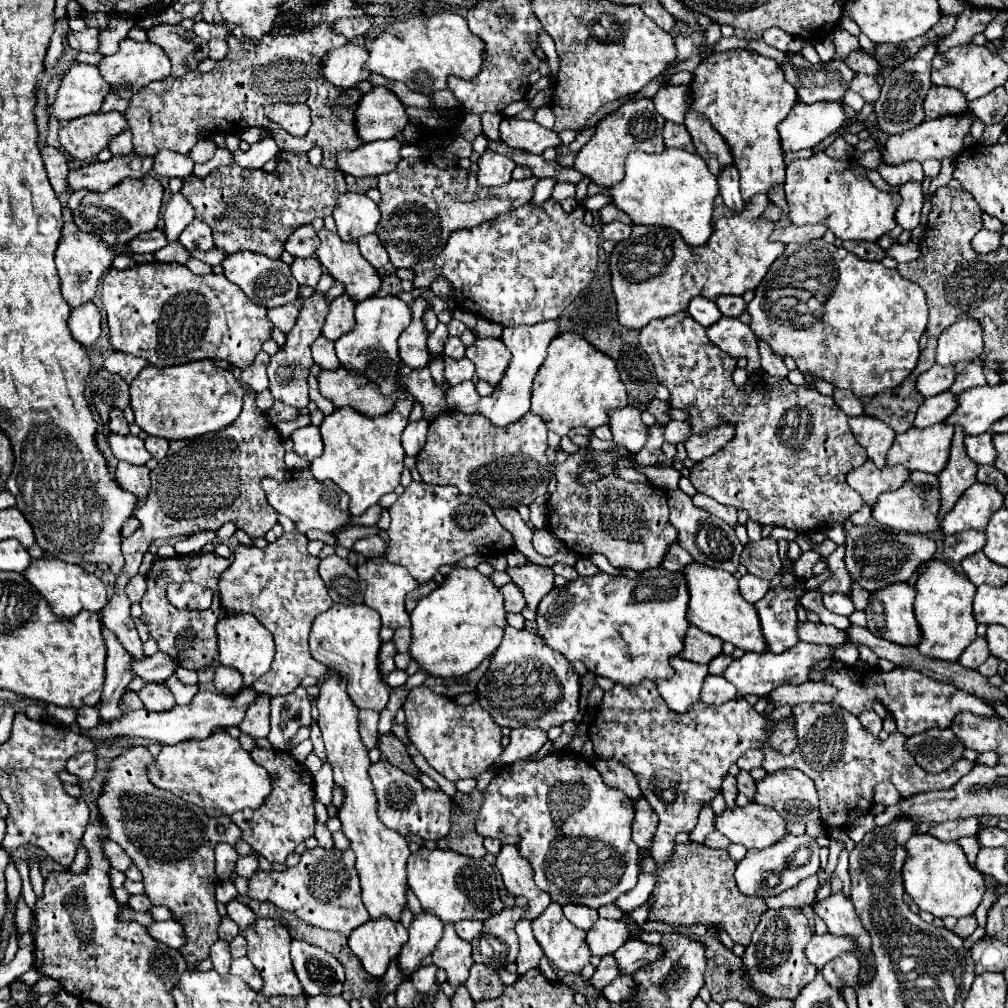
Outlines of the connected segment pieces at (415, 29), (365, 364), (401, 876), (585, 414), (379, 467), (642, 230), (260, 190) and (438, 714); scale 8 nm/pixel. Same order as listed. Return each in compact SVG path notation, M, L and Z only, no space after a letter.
M439 12L433 16L413 16L395 22L381 32L369 46L365 68L389 80L405 82L415 92L433 92L447 88L447 76L471 80L485 58L485 44L479 36L471 34L467 20L453 12Z
M371 296L357 304L355 320L357 320L355 328L351 332L343 334L335 342L335 350L337 350L341 368L369 378L369 382L377 384L385 396L399 392L399 390L407 392L407 388L399 382L401 358L399 358L399 350L397 350L397 338L411 324L409 306L395 296Z
M329 674L323 680L317 698L317 710L319 710L317 724L323 734L327 760L333 766L335 784L345 790L345 802L337 816L343 822L343 832L351 840L351 850L357 856L355 868L361 878L363 904L373 920L387 916L399 922L401 912L407 906L407 856L411 852L407 848L407 840L399 832L381 824L377 818L375 792L371 778L367 774L371 762L367 756L367 748L363 748L357 730L359 710L355 708L355 704L351 704L351 698L347 696L347 682L343 680L343 676Z
M557 334L547 352L547 360L533 382L531 412L543 418L549 432L565 436L579 426L595 430L607 424L607 410L627 406L627 390L619 378L617 364L613 358L593 348L581 334Z
M407 394L399 398L391 412L375 418L367 418L353 408L337 408L325 416L321 424L321 438L325 444L323 454L311 462L311 472L317 480L333 480L343 492L351 496L349 512L361 516L369 506L377 504L379 498L387 492L393 492L399 486L403 472L405 450L401 446L401 434L409 424L409 414L415 404L415 398Z
M755 196L751 204L745 204L743 212L735 212L727 206L717 206L713 210L713 234L703 246L689 246L679 232L663 226L633 226L629 240L615 246L611 256L611 284L617 298L619 322L627 328L643 328L655 318L665 318L687 310L687 304L695 296L705 296L715 300L721 294L743 294L755 290L755 286L767 274L767 268L783 252L783 244L771 242L769 236L775 230L771 220L763 220L763 208L767 206L767 196Z
M281 150L277 158L277 174L243 170L237 164L227 164L215 168L205 178L187 176L187 180L183 180L181 194L193 204L195 218L203 220L213 230L215 248L227 254L251 250L275 260L285 250L285 240L295 228L313 222L313 218L331 214L339 194L347 192L341 172L327 170L325 166L311 166L307 154Z
M417 686L409 692L403 710L407 714L411 742L425 756L429 766L433 766L451 782L477 778L481 772L489 770L503 752L501 728L493 724L491 716L479 708L477 702L469 706L457 706L453 700L435 694L425 686Z

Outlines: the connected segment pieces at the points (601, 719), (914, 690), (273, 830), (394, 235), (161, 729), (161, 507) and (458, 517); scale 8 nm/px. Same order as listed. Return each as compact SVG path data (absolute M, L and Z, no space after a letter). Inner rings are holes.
M643 680L635 688L615 684L613 690L605 692L593 728L589 728L589 740L595 746L595 756L619 760L637 776L643 796L659 816L649 852L657 864L665 864L671 858L675 834L695 828L703 802L711 802L721 792L719 788L729 766L743 752L761 748L763 742L783 754L791 752L797 744L791 726L791 716L779 722L767 722L741 696L721 706L693 706L683 714L675 714L657 694L655 684ZM765 728L769 728L769 736Z
M845 666L839 672L827 674L823 682L837 688L833 704L839 704L841 708L849 710L855 716L859 716L865 710L873 710L873 702L885 706L893 714L897 730L903 732L903 736L913 736L929 728L949 728L959 712L971 712L983 718L995 716L995 710L985 700L973 696L971 692L963 692L953 684L931 680L929 676L923 676L921 672L911 668L897 666L891 672L881 672L879 668L867 668L865 672L857 672L855 668Z
M253 748L251 758L269 770L271 780L271 794L263 802L261 808L245 812L235 812L231 820L241 828L243 840L257 850L261 856L265 856L271 864L283 864L285 858L295 850L297 844L301 844L305 838L313 836L315 830L315 808L313 808L313 776L305 768L295 770L291 758L287 758L281 752L275 750L263 750Z
M405 158L399 160L395 170L377 176L381 220L375 234L395 268L411 268L417 262L435 258L443 250L451 232L479 226L527 204L537 182L539 180L533 176L527 180L511 180L499 188L483 188L477 184L477 176L471 170L461 170L457 166L441 170L427 158Z
M243 688L235 696L223 696L209 690L201 690L193 698L193 702L187 706L175 706L167 712L147 712L145 708L141 708L135 712L127 712L125 716L119 716L119 720L111 720L111 724L103 724L103 720L99 720L95 728L81 730L81 734L85 734L93 742L105 742L105 740L111 740L111 736L119 736L119 738L139 736L139 738L149 738L151 742L159 742L159 744L177 744L183 740L205 740L209 734L213 734L215 728L239 726L249 704L255 700L255 696L257 692L253 688Z
M253 392L245 394L243 410L235 424L193 440L169 442L167 456L159 460L155 470L151 470L151 492L135 512L135 516L141 520L141 528L123 540L123 574L115 580L115 592L109 598L107 606L99 612L101 624L119 638L123 648L135 660L145 658L143 642L139 640L135 624L129 616L131 602L123 590L127 586L127 580L137 574L147 546L153 542L153 538L191 536L193 532L219 530L229 520L235 522L239 530L243 530L249 538L265 536L277 524L277 512L267 502L259 480L265 476L283 480L283 454L285 450L281 436L267 420L267 416L257 410Z
M411 482L399 500L389 508L389 548L385 558L399 564L419 582L431 580L445 564L453 566L469 554L495 556L513 548L513 536L499 524L493 508L479 496L463 496L455 486L429 486Z

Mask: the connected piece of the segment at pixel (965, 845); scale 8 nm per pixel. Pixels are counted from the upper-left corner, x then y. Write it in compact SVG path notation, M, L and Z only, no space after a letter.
M965 836L963 840L959 840L957 842L961 848L963 848L963 852L967 854L967 860L971 862L971 864L975 864L975 858L977 858L977 852L979 852L979 842L977 842L977 836Z

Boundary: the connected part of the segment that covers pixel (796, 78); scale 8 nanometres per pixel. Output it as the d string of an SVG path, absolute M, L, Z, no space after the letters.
M799 52L789 54L789 62L779 64L783 68L785 80L795 84L799 102L813 104L821 100L841 100L847 84L853 80L855 72L847 68L845 62L831 60L825 64L811 64Z

